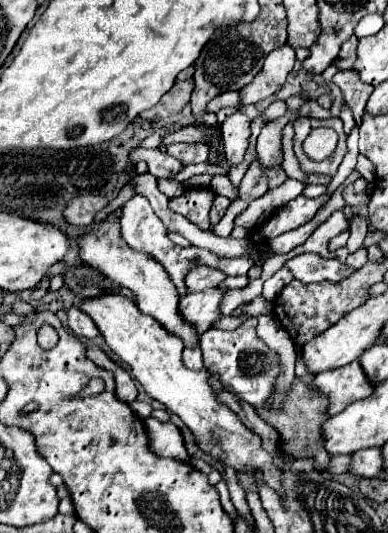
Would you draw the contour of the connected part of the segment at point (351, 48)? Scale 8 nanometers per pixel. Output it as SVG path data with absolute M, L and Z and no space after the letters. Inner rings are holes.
M352 36L348 42L342 44L340 54L338 54L338 58L334 60L334 66L336 66L338 70L350 70L350 68L352 68L352 62L354 62L354 58L356 58L356 44L358 44L358 38L356 38L356 36Z

